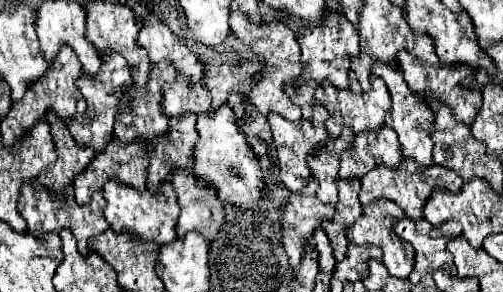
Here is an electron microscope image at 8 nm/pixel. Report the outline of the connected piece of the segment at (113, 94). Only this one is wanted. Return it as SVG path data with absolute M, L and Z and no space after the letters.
M107 51L107 53L99 53L99 59L101 59L101 67L95 75L81 75L79 81L77 81L77 87L83 95L83 99L87 101L87 111L83 113L83 119L77 121L77 119L69 119L67 121L67 127L71 131L71 135L75 137L75 141L79 145L87 145L87 147L93 147L95 151L103 149L107 145L107 141L111 141L115 135L113 135L113 119L115 119L115 113L117 113L117 103L119 103L119 97L121 97L121 85L125 83L131 83L133 77L129 73L129 65L125 61L125 57L117 51Z

